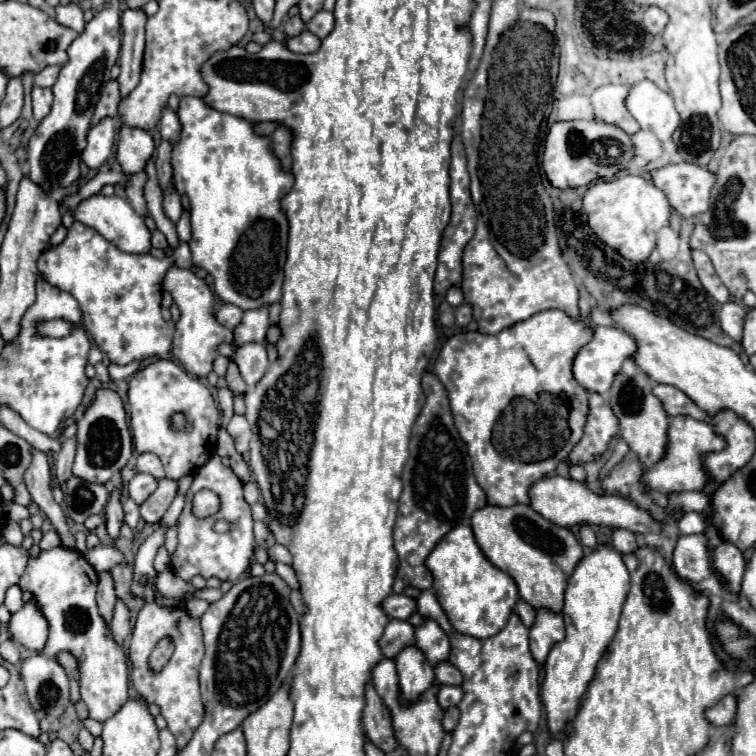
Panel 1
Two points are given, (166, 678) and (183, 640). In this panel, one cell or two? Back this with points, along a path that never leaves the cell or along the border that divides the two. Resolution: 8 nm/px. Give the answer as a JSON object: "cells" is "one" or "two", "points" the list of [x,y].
{"cells":"one","points":[[186,663]]}

